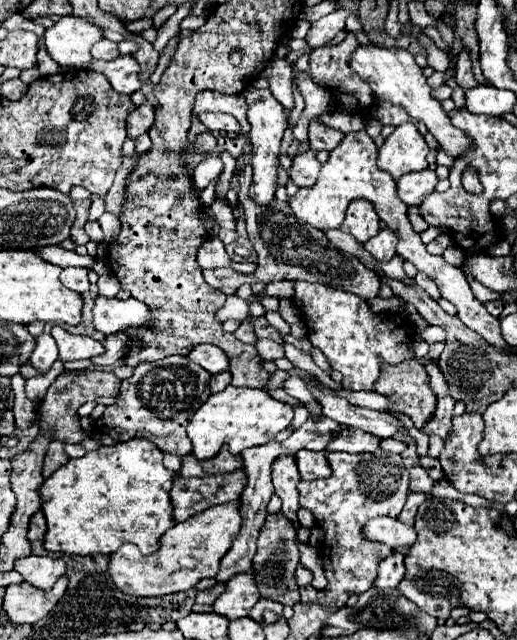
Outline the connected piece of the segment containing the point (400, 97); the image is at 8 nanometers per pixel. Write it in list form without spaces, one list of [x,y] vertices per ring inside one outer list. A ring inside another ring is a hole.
[[[371,44],[371,46],[361,46],[349,60],[351,60],[351,68],[371,84],[375,98],[397,104],[405,108],[405,112],[411,118],[421,120],[451,158],[461,158],[467,150],[471,150],[471,138],[467,138],[459,128],[451,124],[449,112],[443,110],[441,102],[431,96],[431,86],[427,84],[427,78],[423,76],[423,70],[417,66],[411,52]]]

